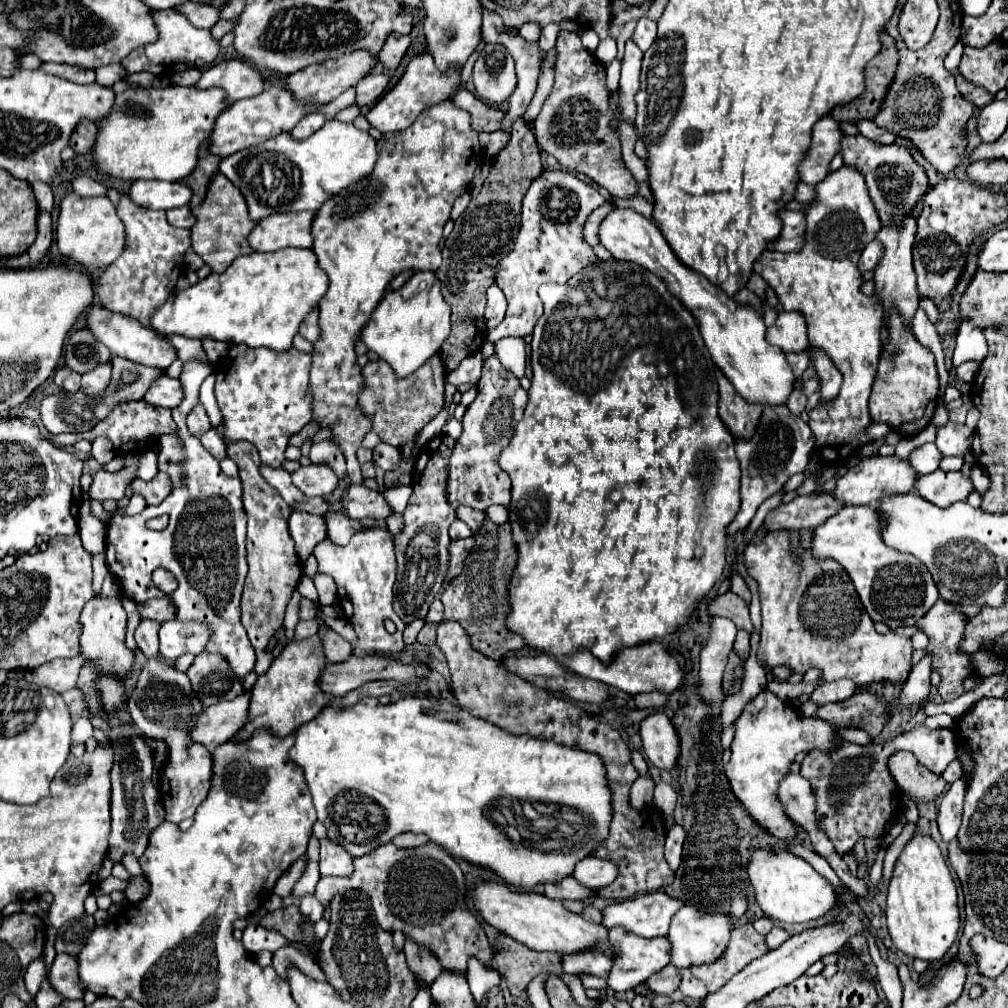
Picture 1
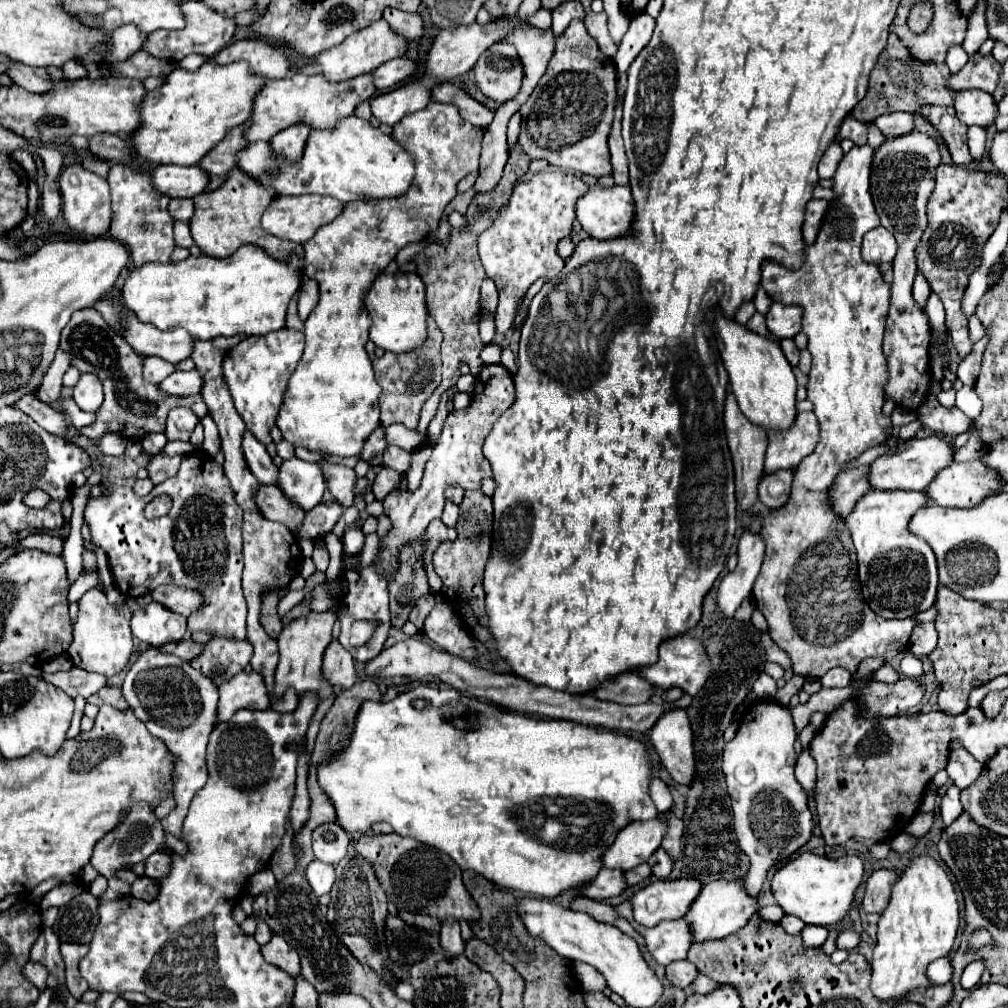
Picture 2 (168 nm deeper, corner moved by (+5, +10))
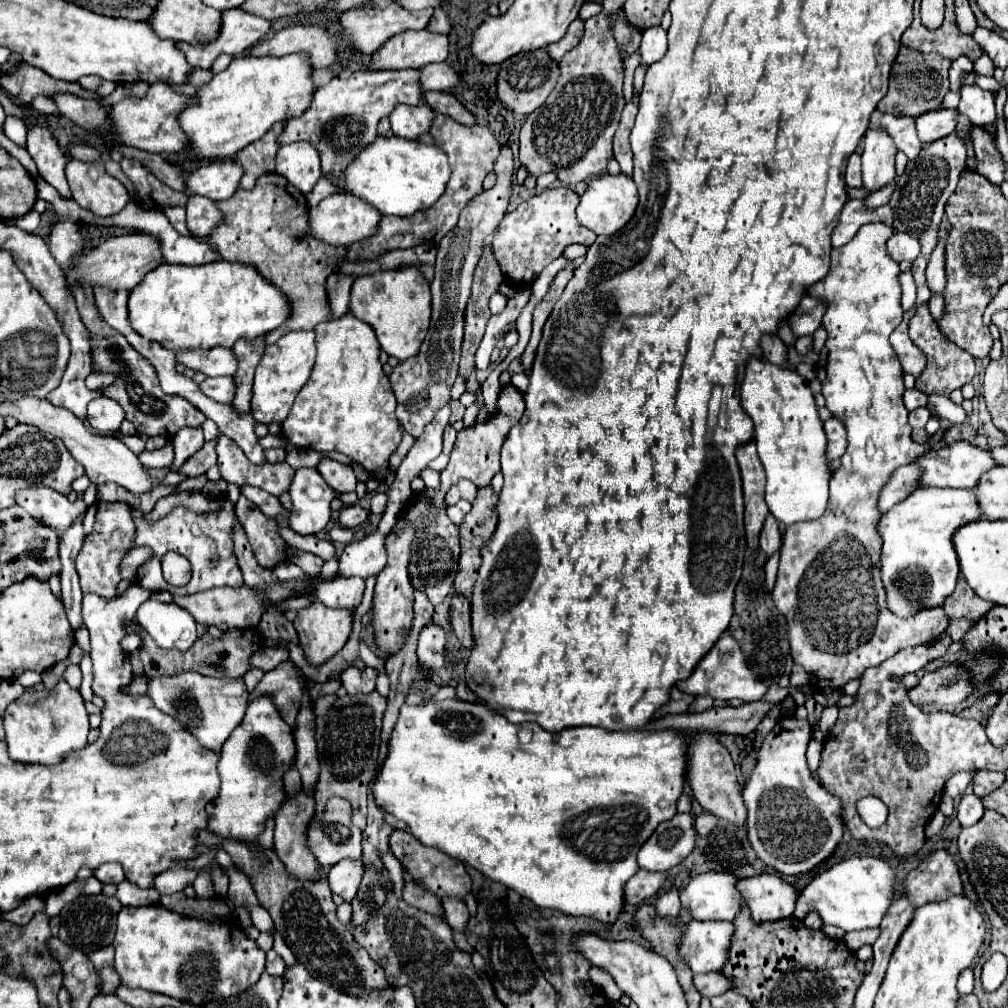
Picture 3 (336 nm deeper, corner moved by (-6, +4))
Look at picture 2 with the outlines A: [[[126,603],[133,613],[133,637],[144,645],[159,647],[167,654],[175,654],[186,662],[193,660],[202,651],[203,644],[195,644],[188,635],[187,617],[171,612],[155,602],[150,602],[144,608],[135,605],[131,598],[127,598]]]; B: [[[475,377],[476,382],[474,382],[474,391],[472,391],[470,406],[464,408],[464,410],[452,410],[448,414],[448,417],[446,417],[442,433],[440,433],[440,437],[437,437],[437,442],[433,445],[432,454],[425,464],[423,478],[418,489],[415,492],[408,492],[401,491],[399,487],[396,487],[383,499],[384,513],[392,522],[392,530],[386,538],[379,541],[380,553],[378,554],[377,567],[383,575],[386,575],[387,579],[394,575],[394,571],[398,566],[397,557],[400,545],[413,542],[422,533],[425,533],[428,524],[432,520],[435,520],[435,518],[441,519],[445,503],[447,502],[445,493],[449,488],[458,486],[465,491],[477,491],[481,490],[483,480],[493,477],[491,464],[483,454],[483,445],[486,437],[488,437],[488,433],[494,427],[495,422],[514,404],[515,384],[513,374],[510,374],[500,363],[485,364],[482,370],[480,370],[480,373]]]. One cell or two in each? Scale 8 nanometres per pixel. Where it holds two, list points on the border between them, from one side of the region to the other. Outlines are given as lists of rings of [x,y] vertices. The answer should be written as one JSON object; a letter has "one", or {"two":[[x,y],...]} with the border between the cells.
{"A":{"two":[[188,635],[177,642],[168,642],[159,647]]},"B":"one"}

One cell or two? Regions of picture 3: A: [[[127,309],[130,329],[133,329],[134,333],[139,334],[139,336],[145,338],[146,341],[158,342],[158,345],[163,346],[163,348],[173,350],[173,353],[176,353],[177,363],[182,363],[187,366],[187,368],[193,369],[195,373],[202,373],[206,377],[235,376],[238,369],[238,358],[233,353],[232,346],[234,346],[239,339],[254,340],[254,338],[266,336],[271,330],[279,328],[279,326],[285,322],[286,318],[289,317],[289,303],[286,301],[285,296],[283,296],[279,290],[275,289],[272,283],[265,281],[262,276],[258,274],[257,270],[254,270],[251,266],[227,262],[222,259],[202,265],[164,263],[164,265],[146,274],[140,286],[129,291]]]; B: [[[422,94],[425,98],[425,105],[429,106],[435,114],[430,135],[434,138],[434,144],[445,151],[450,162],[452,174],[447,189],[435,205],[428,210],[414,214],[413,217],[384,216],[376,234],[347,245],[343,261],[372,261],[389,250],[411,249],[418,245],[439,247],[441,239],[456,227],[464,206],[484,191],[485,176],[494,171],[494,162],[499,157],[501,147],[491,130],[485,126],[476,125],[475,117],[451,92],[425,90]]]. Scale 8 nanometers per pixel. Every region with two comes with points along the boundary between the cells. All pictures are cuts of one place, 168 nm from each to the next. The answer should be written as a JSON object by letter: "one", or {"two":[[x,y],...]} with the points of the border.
{"A":{"two":[[231,349],[215,346],[208,349],[186,349],[176,353]]},"B":{"two":[[435,114],[443,113],[465,125],[475,125]]}}

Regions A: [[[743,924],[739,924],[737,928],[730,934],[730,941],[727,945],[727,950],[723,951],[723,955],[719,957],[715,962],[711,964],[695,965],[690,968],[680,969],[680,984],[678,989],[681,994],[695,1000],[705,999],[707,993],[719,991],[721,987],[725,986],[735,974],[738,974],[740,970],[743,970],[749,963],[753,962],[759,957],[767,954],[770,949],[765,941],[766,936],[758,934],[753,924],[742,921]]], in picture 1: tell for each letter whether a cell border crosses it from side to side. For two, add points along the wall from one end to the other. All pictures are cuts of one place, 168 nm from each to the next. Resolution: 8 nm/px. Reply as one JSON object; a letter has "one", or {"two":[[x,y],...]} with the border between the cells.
{"A":{"two":[[690,968],[689,970],[703,982],[707,992]]}}

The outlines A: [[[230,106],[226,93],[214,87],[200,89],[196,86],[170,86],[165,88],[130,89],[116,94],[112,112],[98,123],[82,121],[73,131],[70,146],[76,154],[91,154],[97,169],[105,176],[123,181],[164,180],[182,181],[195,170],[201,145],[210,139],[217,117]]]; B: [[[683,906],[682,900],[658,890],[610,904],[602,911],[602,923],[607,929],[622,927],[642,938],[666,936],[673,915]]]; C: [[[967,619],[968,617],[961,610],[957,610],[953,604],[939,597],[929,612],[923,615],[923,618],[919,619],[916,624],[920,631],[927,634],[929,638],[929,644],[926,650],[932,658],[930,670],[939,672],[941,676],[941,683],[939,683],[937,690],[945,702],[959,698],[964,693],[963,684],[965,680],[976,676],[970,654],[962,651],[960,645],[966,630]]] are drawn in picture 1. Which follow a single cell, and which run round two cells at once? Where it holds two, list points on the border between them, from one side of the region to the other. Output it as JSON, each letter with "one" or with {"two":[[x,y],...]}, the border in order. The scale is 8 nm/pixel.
{"A":{"two":[[98,123],[96,138],[90,153]]},"B":"one","C":"one"}

